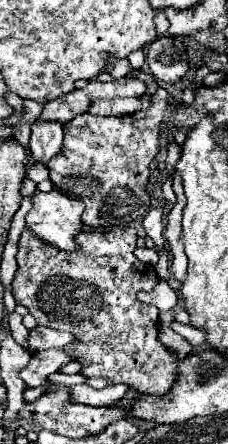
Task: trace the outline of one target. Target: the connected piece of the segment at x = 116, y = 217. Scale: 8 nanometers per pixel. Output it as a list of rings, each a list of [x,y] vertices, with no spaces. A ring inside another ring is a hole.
[[[160,86],[150,98],[150,108],[144,112],[128,116],[86,114],[76,116],[64,126],[62,150],[46,168],[58,192],[86,204],[84,224],[120,228],[148,212],[150,202],[144,190],[150,176],[148,166],[160,152],[160,126],[170,106],[170,92]]]

